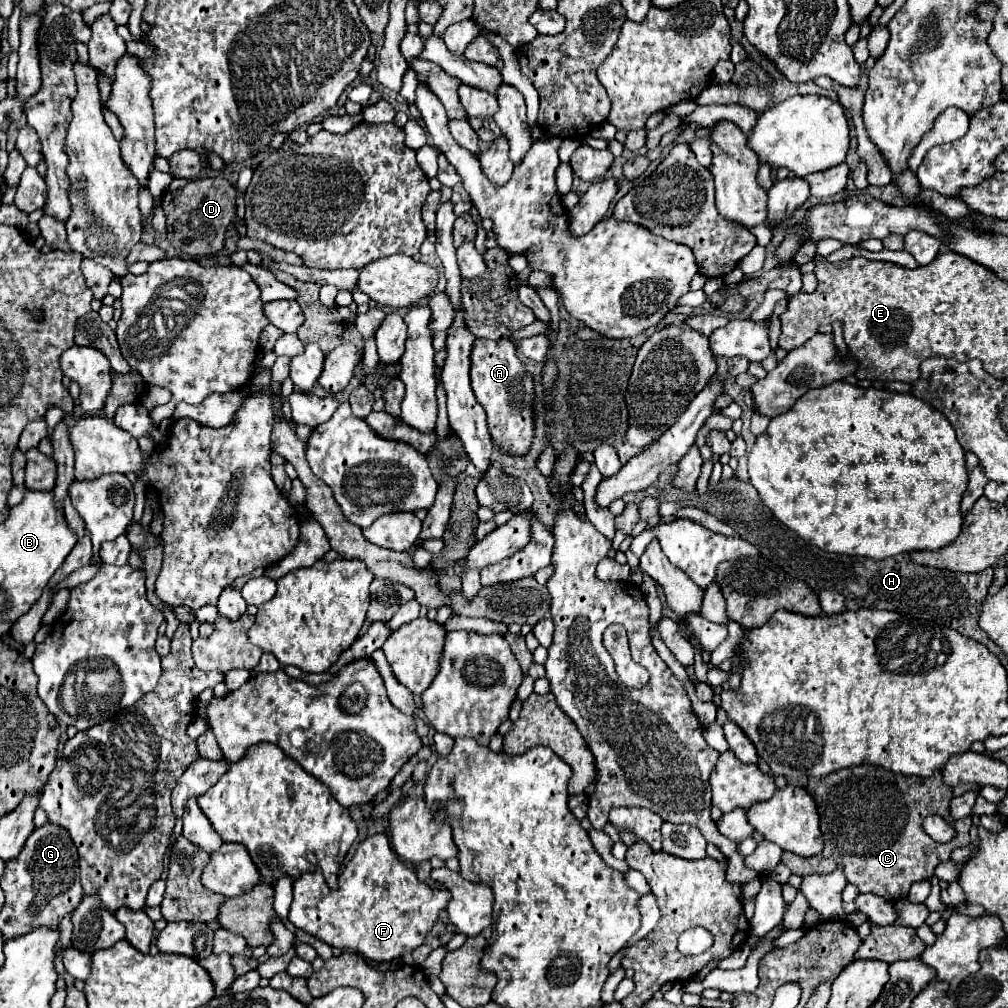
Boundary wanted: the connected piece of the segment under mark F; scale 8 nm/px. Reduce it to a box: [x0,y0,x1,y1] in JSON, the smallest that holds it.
[288,833,450,963]

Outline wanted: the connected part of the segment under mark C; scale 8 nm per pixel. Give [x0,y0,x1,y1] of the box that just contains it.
[782,765,970,901]

